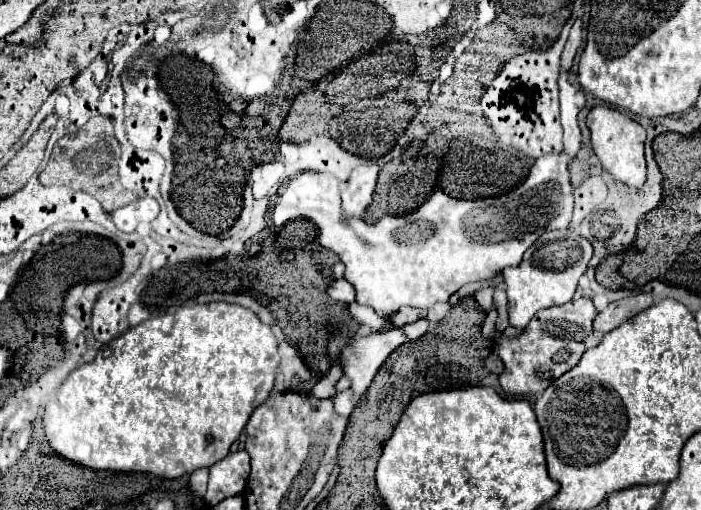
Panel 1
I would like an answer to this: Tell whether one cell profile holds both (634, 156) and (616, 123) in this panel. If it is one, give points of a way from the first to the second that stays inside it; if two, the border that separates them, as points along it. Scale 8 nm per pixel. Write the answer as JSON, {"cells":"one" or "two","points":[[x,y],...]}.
{"cells":"one","points":[[625,148]]}

